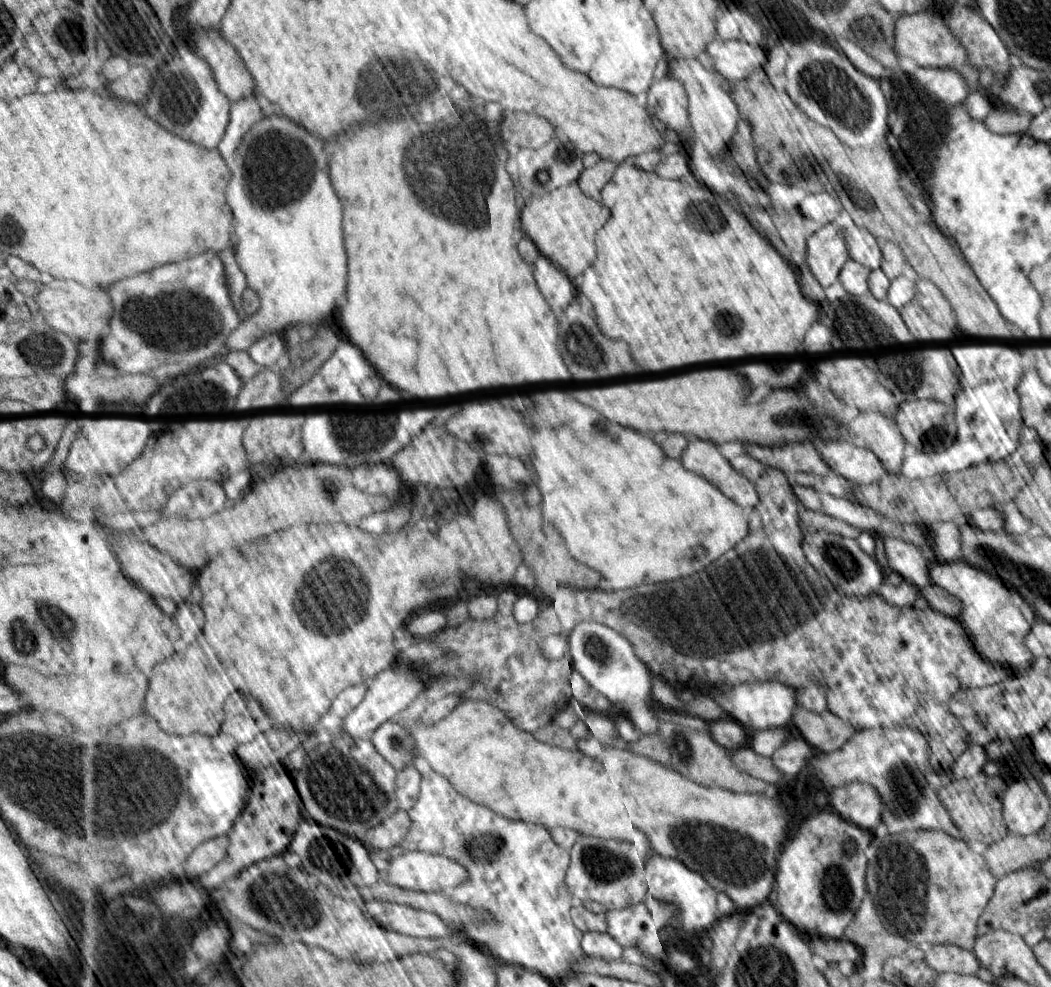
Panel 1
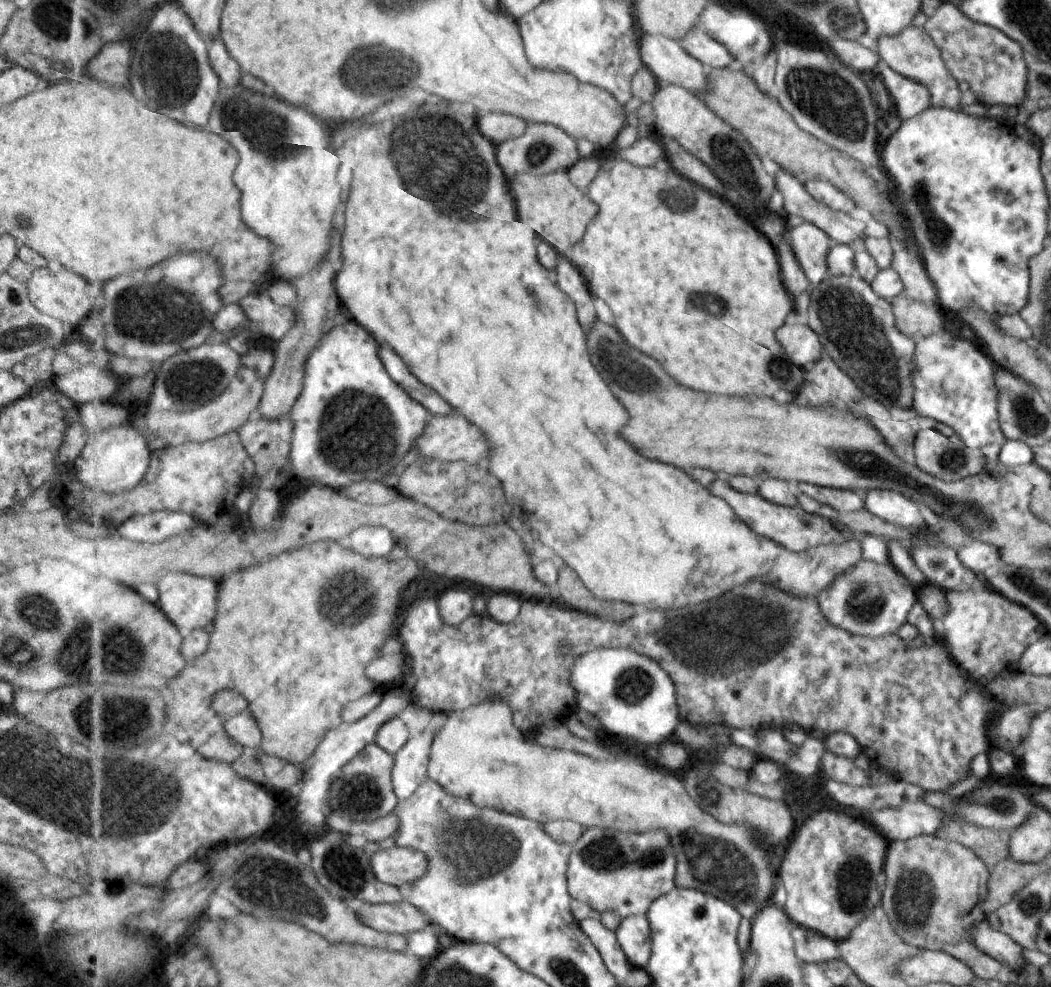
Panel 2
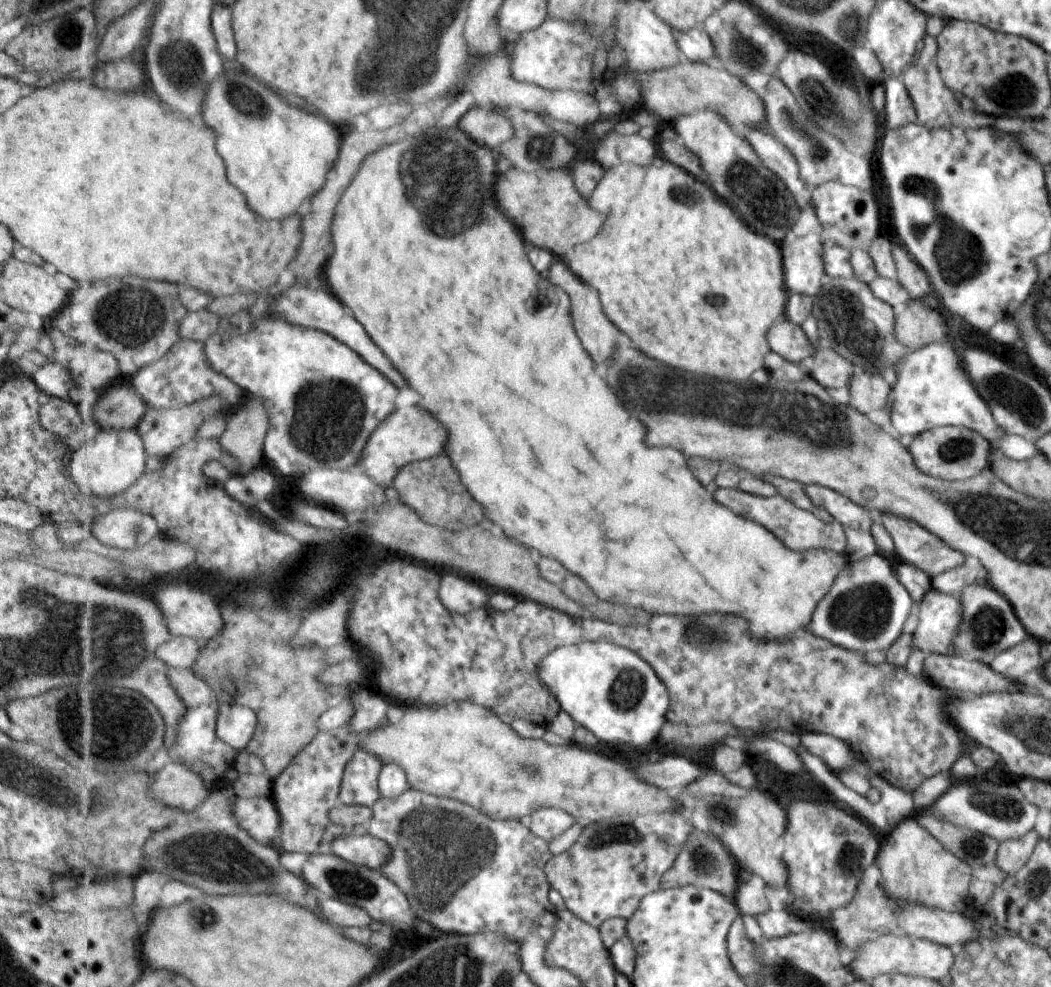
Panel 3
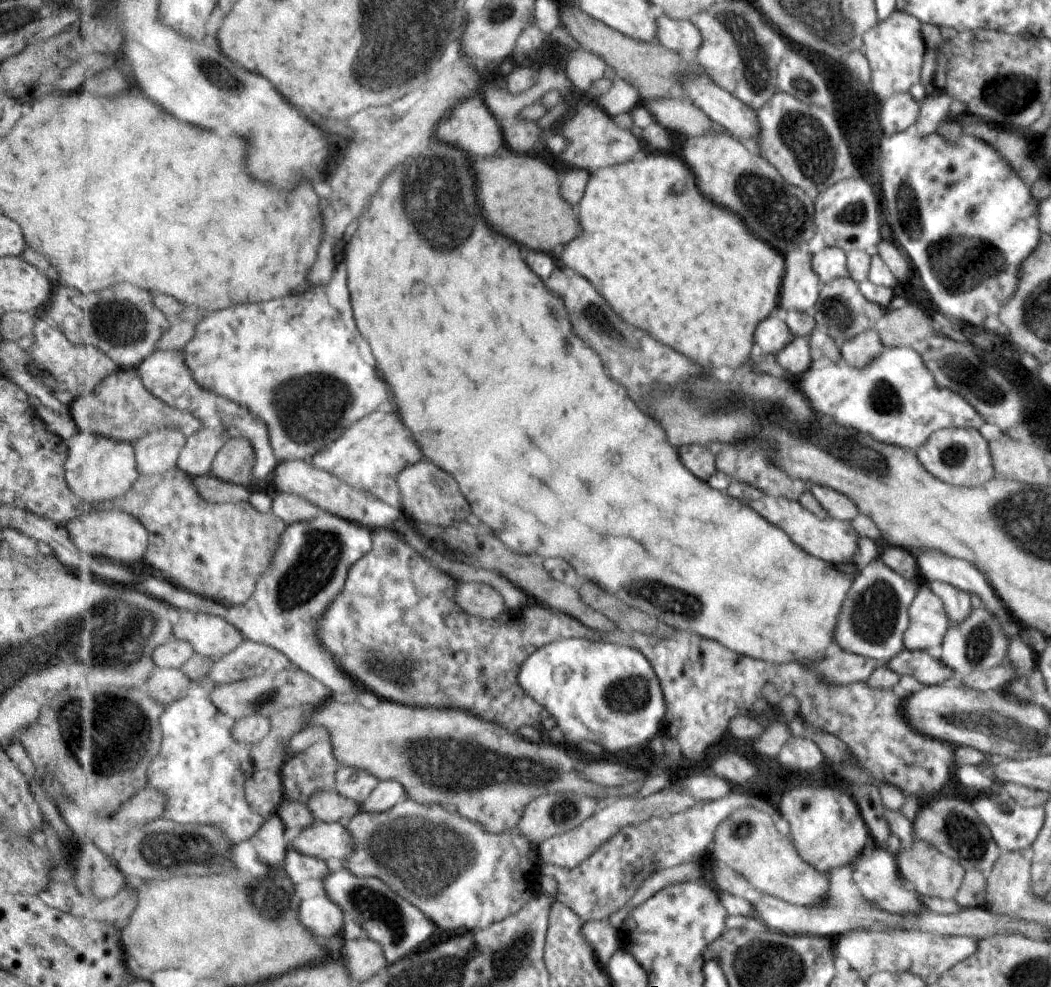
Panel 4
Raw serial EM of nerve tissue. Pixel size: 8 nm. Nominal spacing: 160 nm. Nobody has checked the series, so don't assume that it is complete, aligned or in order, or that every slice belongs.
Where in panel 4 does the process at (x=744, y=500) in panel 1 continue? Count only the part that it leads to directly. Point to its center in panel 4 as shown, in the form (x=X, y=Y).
(x=835, y=540)

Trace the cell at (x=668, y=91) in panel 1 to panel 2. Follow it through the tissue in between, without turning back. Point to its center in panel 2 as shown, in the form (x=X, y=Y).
(x=681, y=114)

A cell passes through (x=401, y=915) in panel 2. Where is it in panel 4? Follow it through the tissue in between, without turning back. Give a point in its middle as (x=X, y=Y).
(x=324, y=917)

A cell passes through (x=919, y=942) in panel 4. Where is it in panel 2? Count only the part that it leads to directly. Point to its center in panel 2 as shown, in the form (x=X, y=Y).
(x=926, y=967)

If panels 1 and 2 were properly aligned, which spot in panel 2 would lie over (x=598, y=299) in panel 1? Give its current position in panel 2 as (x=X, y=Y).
(x=610, y=296)

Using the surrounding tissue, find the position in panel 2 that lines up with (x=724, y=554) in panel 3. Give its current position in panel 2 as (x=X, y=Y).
(x=734, y=558)

